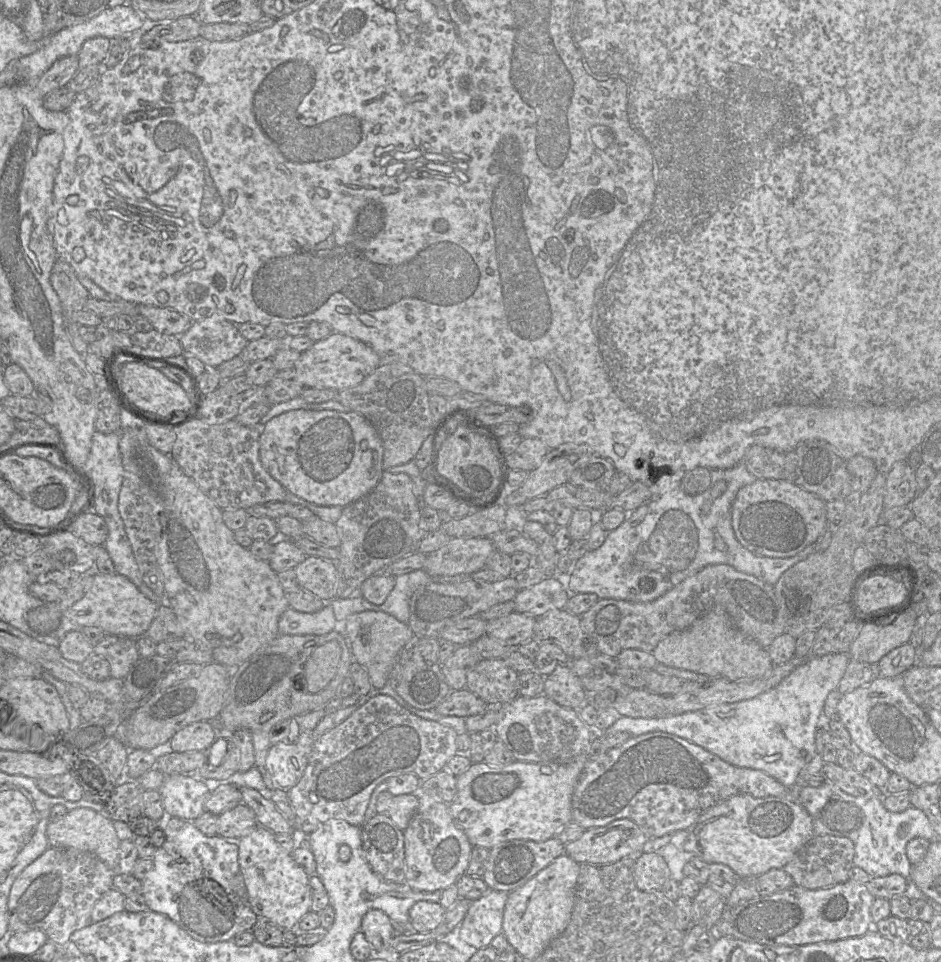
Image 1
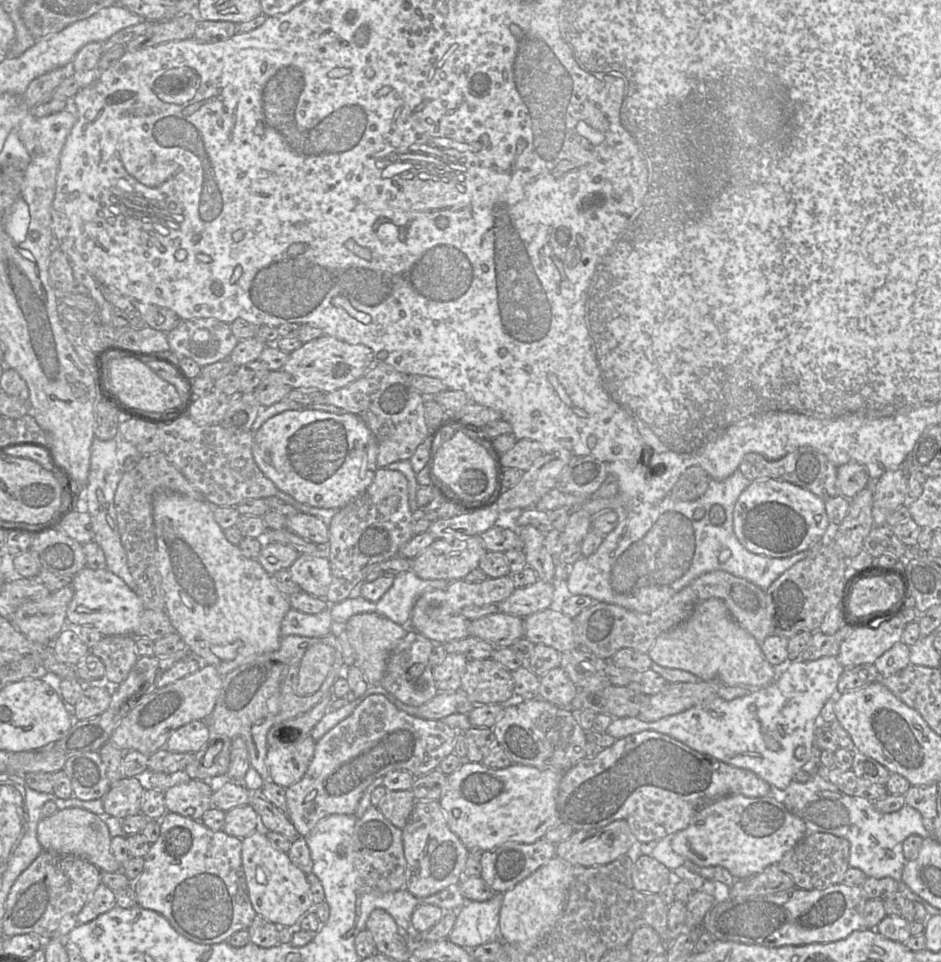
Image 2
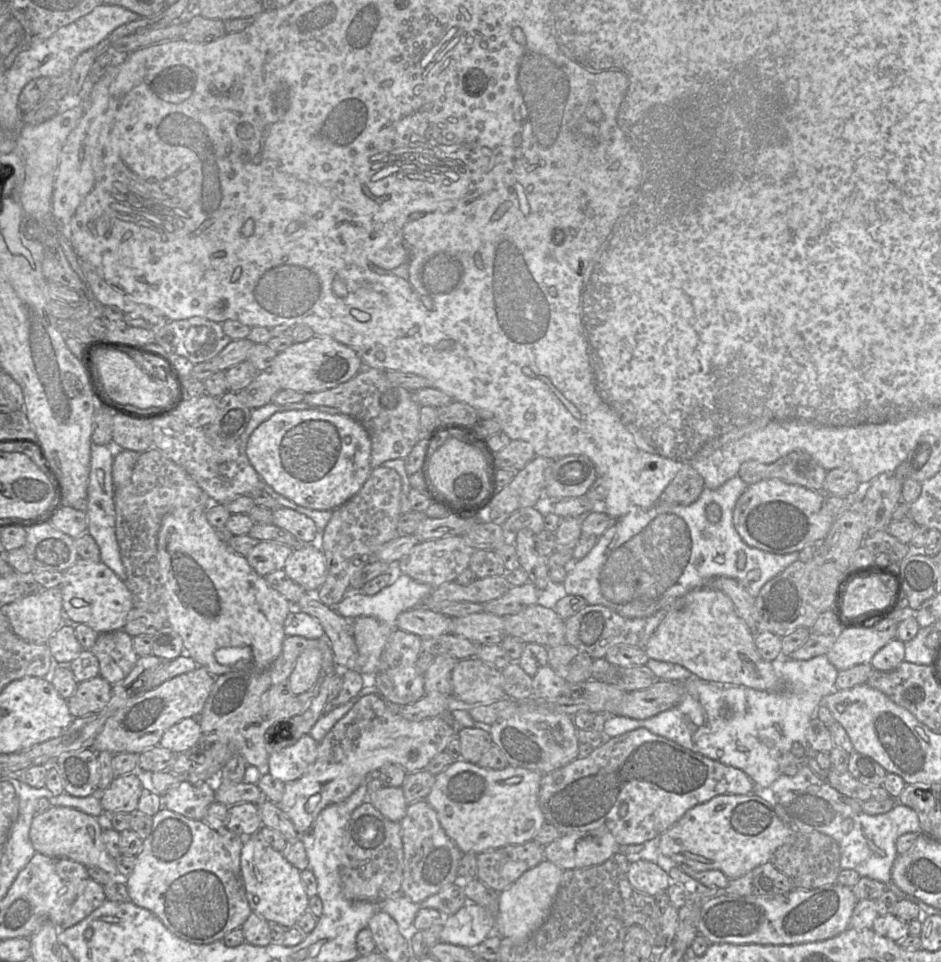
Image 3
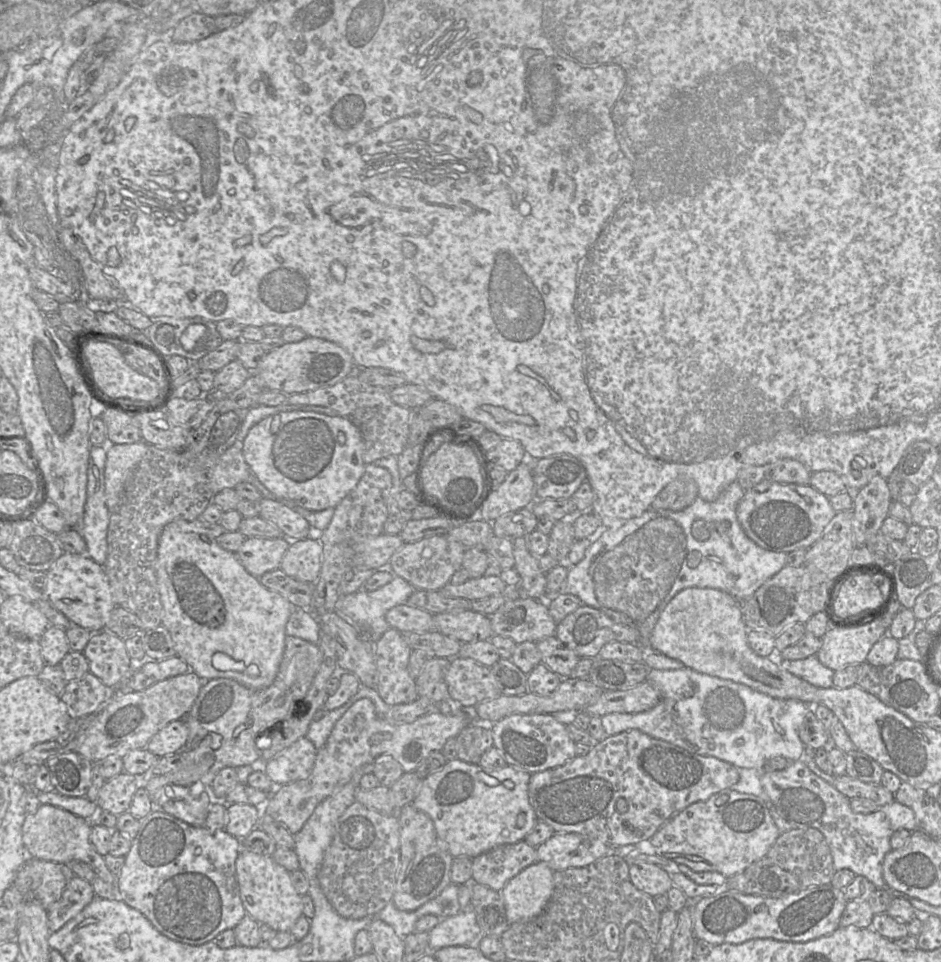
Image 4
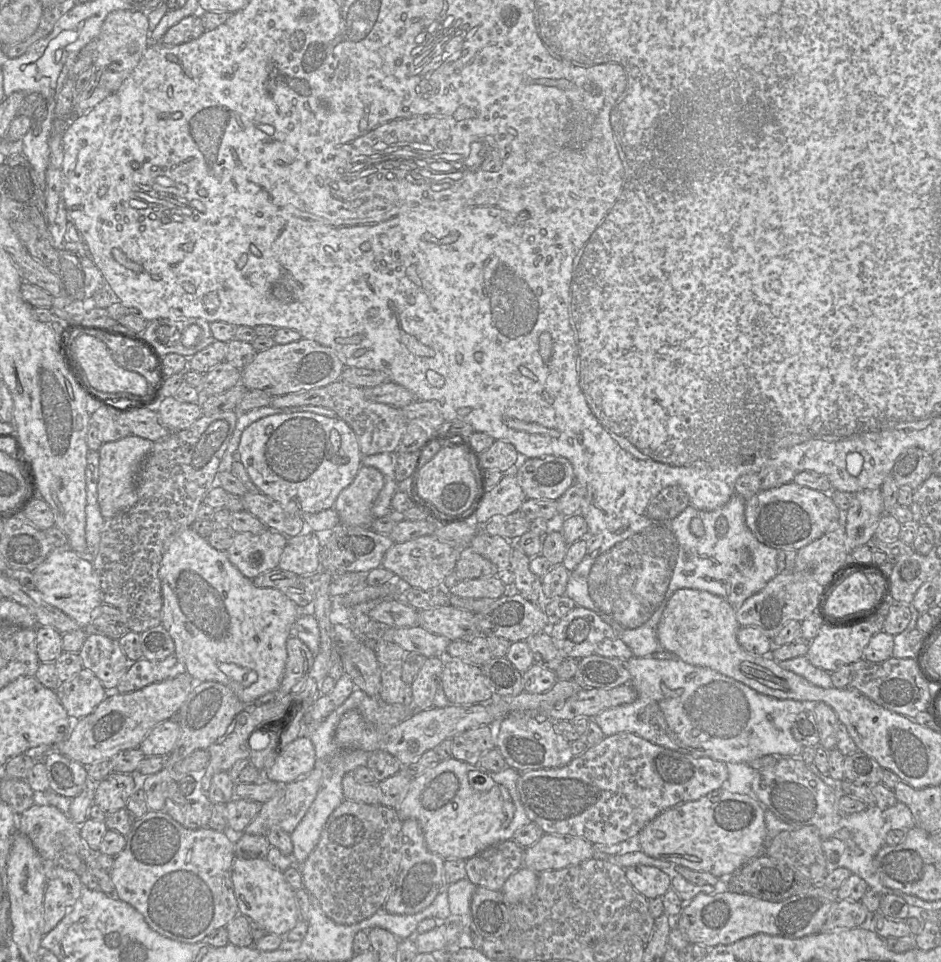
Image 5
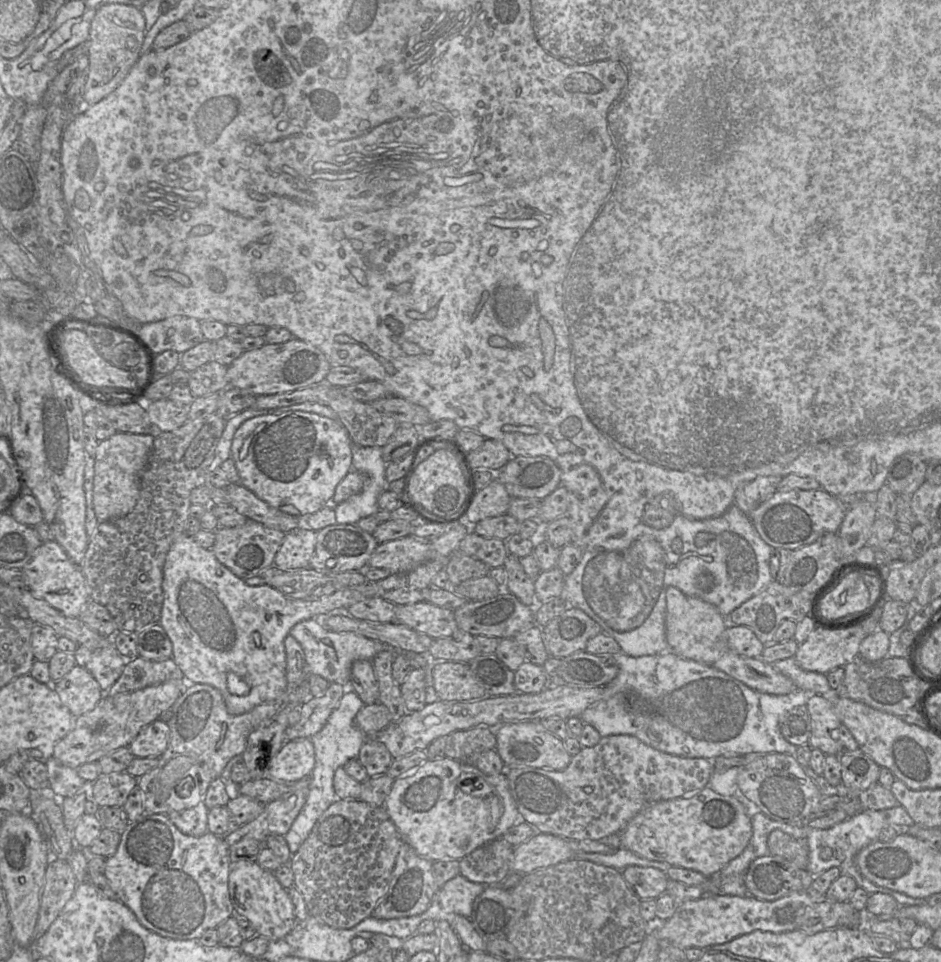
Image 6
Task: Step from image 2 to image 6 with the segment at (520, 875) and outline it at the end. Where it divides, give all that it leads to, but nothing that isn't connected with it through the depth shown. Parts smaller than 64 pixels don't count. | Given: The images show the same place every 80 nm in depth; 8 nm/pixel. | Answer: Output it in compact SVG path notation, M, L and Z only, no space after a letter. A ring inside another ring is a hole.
M502 837L492 840L460 860L460 874L469 881L499 885L511 873L514 847Z

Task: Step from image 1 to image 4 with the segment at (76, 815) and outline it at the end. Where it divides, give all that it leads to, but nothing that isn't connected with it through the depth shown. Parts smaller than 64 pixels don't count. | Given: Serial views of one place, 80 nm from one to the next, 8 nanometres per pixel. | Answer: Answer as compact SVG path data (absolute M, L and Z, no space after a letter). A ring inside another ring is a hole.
M41 804L34 814L27 814L22 826L22 838L29 857L56 863L73 860L87 863L104 882L116 885L115 876L106 866L104 856L100 855L90 841L92 823L60 807Z

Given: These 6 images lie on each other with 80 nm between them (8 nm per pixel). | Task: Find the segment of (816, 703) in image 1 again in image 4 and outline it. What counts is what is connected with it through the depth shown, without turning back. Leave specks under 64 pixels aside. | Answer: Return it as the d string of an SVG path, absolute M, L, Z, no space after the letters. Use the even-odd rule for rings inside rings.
M816 655L799 660L782 660L781 667L818 688L833 687L835 671L824 666ZM688 667L677 670L649 669L646 681L659 690L660 702L655 707L639 713L615 712L601 716L603 728L608 736L638 729L691 753L715 757L736 768L755 770L763 770L764 764L774 757L783 757L793 762L800 760L804 753L806 746L800 740L798 731L806 714L814 705L797 699L773 698L747 685L702 674Z

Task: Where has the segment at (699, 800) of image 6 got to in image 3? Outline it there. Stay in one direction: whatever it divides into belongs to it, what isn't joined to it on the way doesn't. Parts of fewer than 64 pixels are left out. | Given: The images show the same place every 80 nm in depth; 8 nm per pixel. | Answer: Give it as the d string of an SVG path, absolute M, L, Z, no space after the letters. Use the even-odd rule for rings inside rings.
M751 793L748 795L724 794L715 796L709 801L698 804L689 809L682 816L681 819L679 819L674 825L672 825L669 829L667 829L664 833L660 835L659 849L662 854L668 856L677 863L685 863L696 871L720 870L729 879L735 879L747 874L756 867L769 862L774 852L780 846L788 842L789 838L794 834L794 832L799 831L793 830L790 825L784 823L775 812L774 807L769 802L756 795L755 793Z

